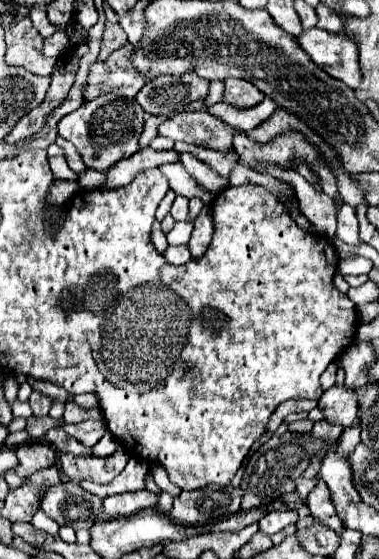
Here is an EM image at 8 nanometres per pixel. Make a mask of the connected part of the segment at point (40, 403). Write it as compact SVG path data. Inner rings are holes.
M32 393L30 395L30 407L32 407L32 411L34 411L34 417L44 417L44 415L48 415L48 411L50 411L50 407L52 407L52 401L48 401L48 397L46 395L40 395L40 393Z

